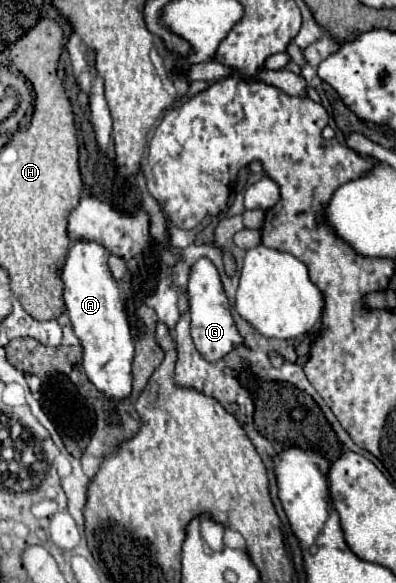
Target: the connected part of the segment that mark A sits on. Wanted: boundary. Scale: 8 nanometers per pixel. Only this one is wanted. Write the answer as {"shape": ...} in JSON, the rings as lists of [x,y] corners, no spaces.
{"shape":[[[73,242],[69,248],[67,262],[63,266],[63,284],[65,284],[65,308],[73,326],[75,336],[79,338],[83,346],[83,370],[87,378],[95,384],[95,388],[103,394],[107,402],[121,402],[131,394],[131,362],[133,362],[133,340],[129,332],[129,322],[123,312],[121,292],[117,288],[117,282],[113,280],[109,266],[107,266],[109,254],[105,248],[93,242]]]}

